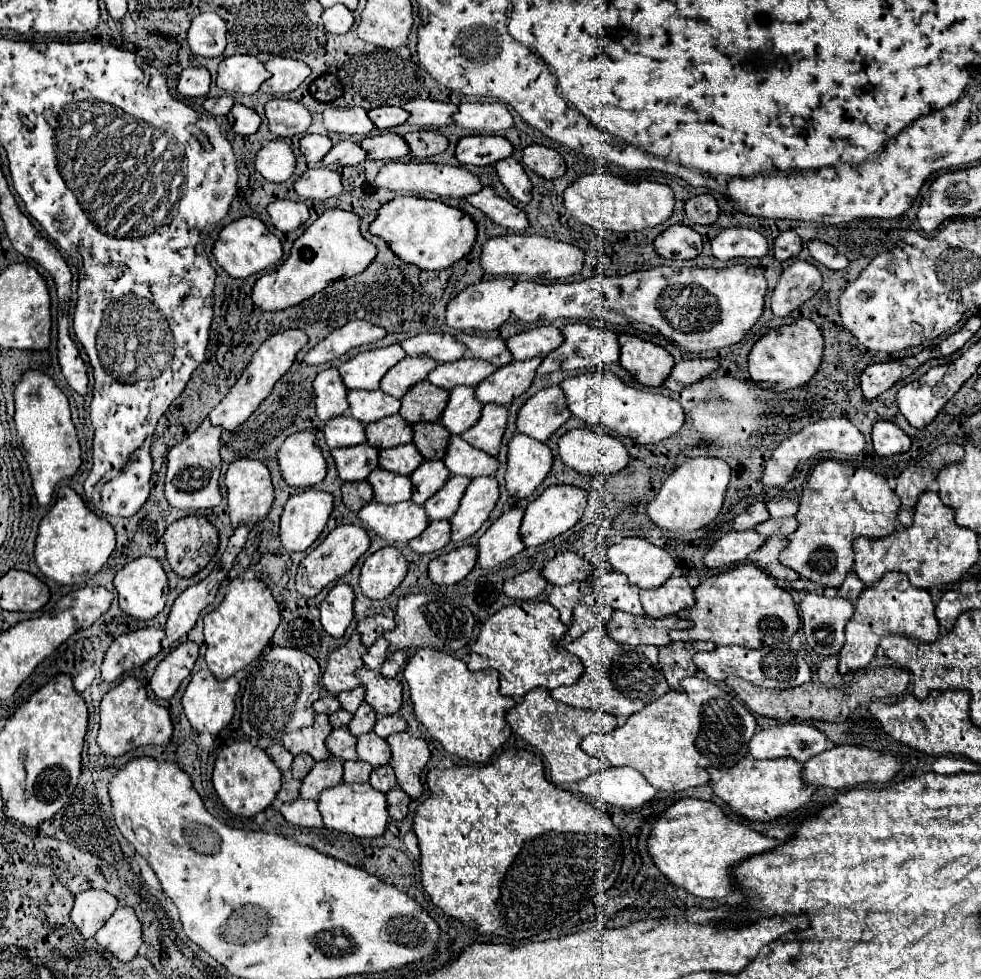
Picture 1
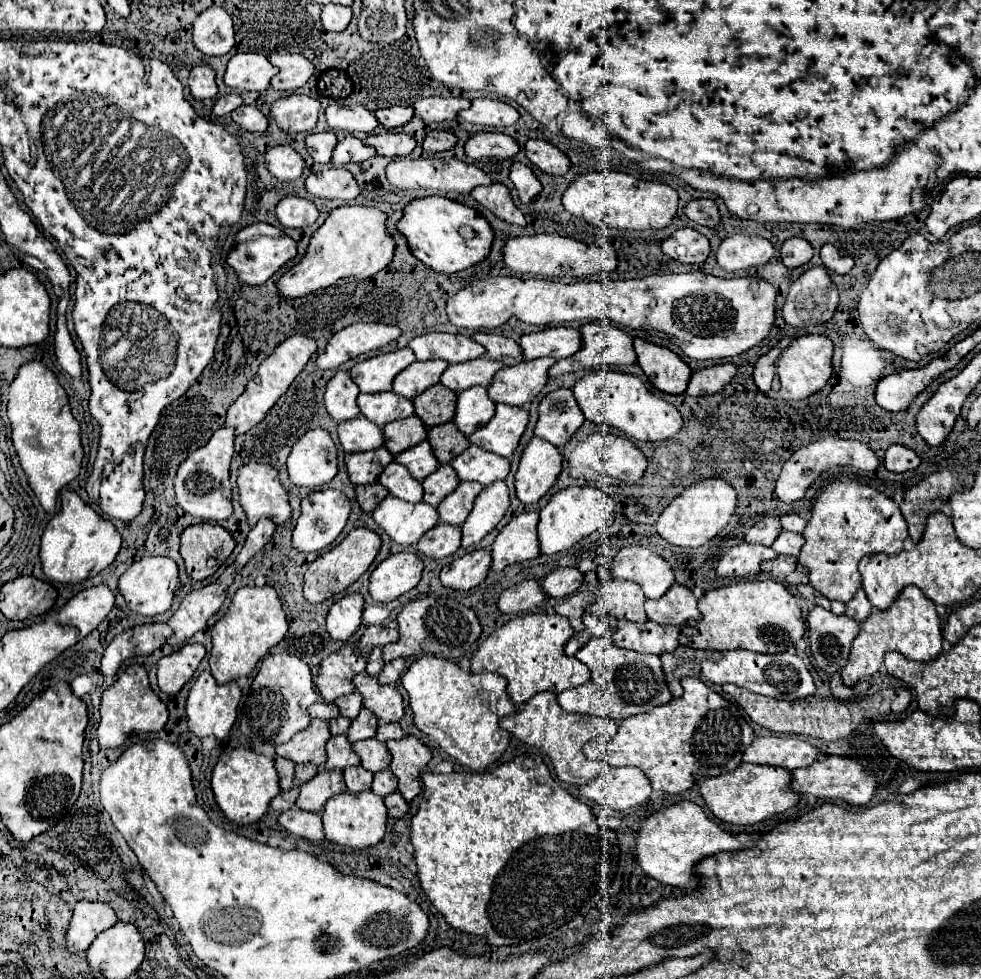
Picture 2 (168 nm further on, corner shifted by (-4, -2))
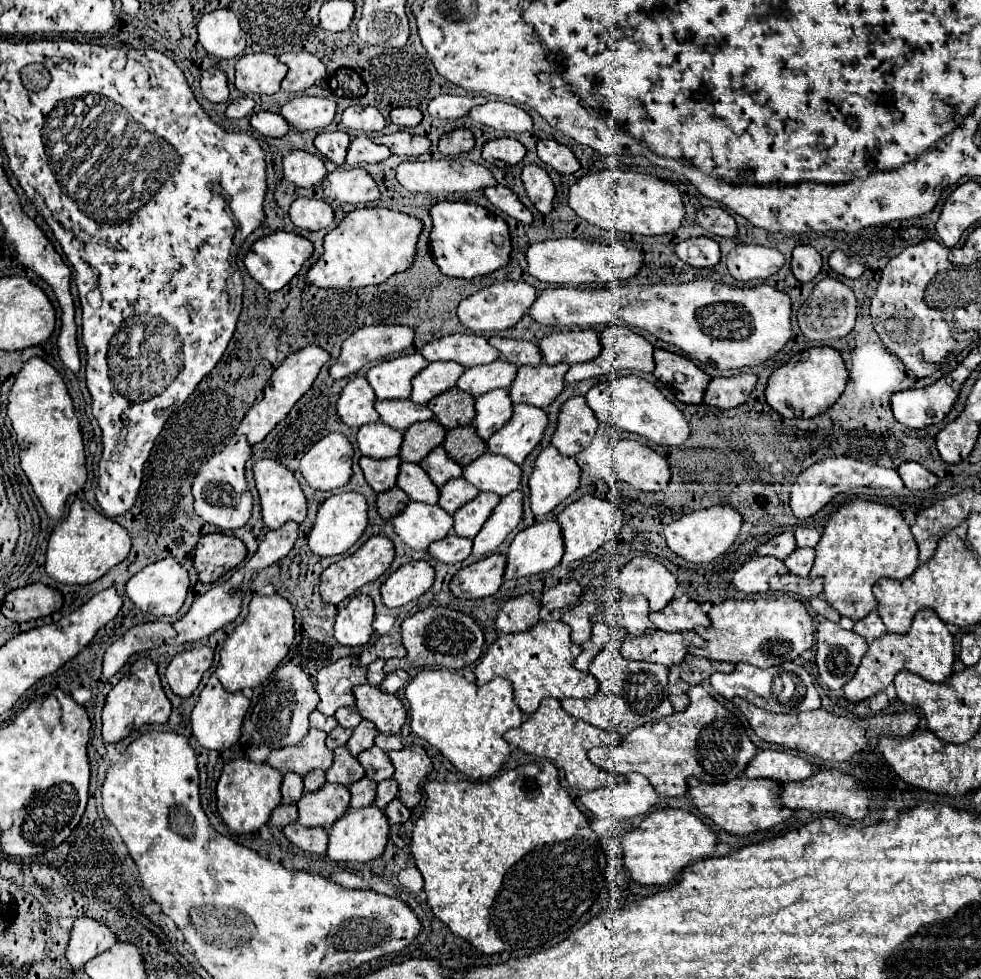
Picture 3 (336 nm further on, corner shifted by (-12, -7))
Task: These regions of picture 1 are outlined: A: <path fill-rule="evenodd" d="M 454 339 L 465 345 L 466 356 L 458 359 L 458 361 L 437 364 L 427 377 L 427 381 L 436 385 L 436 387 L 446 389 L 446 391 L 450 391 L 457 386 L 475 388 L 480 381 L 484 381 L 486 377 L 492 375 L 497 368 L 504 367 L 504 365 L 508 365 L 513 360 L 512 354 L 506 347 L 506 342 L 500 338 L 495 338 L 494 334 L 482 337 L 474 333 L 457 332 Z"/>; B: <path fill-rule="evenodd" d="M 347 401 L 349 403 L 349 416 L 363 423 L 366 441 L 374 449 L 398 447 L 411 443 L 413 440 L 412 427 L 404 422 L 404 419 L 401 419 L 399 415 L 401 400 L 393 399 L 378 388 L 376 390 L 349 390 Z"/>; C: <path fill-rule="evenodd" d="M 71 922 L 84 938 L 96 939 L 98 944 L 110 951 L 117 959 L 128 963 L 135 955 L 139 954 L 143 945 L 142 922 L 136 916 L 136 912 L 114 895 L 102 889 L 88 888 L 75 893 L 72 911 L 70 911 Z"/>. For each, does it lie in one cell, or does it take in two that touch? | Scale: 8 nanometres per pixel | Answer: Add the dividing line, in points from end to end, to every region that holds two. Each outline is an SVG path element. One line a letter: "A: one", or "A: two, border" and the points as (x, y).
A: two, border (466, 355), (487, 360), (496, 368)
B: two, border (398, 414), (383, 416), (369, 422), (365, 426)
C: two, border (120, 903), (96, 931), (93, 938)

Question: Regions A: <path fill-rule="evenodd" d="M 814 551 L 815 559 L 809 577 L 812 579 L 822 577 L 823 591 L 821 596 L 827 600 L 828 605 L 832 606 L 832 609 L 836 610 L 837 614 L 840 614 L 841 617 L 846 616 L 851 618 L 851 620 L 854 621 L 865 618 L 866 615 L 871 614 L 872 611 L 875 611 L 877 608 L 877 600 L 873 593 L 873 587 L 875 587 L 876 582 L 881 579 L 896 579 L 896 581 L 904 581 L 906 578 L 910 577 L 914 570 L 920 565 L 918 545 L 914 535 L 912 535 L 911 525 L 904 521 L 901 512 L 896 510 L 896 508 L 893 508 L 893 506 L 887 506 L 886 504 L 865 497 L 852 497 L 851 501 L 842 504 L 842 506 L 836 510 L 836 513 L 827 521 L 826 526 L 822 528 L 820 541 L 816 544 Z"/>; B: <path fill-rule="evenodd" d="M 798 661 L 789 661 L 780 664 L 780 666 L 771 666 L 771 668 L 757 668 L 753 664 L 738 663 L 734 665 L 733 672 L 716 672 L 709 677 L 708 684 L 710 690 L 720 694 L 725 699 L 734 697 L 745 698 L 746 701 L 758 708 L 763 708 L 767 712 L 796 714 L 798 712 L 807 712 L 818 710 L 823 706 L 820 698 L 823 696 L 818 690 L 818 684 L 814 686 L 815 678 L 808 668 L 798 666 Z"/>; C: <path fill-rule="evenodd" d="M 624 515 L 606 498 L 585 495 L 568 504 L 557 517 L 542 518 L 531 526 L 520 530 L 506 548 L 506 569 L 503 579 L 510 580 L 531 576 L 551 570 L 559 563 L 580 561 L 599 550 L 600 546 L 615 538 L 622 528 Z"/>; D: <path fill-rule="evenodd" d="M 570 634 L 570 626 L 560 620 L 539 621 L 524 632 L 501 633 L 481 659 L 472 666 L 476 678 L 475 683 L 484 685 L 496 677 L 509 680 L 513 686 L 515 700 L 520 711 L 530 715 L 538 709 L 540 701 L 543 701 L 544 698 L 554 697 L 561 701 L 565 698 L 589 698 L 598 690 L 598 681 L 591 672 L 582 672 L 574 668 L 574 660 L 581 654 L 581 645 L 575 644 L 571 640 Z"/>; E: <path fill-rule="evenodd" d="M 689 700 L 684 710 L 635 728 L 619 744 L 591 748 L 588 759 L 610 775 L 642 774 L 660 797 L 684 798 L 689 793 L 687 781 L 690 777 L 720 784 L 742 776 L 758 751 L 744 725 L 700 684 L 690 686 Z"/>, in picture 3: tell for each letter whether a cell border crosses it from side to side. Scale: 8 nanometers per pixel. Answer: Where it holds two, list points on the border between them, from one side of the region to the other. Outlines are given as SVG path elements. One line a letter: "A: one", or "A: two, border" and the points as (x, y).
A: one
B: one
C: two, border (554, 518), (560, 528), (563, 542), (561, 562)
D: one
E: one

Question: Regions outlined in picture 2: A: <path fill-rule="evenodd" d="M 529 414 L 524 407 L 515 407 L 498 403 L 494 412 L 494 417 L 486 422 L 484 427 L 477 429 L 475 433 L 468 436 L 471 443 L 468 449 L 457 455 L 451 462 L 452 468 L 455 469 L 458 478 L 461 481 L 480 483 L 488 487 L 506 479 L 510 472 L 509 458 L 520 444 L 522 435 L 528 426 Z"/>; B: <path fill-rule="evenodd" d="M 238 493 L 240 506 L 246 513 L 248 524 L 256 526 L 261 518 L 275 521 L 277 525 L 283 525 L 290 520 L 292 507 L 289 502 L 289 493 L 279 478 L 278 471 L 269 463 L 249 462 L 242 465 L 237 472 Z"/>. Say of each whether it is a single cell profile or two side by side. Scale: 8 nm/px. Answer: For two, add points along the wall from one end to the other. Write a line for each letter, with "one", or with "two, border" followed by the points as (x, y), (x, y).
A: two, border (471, 444), (477, 444), (486, 450), (508, 458)
B: one

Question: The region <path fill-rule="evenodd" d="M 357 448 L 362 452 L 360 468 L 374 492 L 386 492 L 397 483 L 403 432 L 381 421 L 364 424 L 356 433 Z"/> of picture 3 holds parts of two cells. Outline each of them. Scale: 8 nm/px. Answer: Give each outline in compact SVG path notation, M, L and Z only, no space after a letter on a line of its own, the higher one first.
M381 421L364 424L356 433L357 448L363 456L388 459L399 456L403 432L394 430Z
M362 455L359 462L364 478L374 492L386 492L396 485L401 466L399 456L376 459Z

